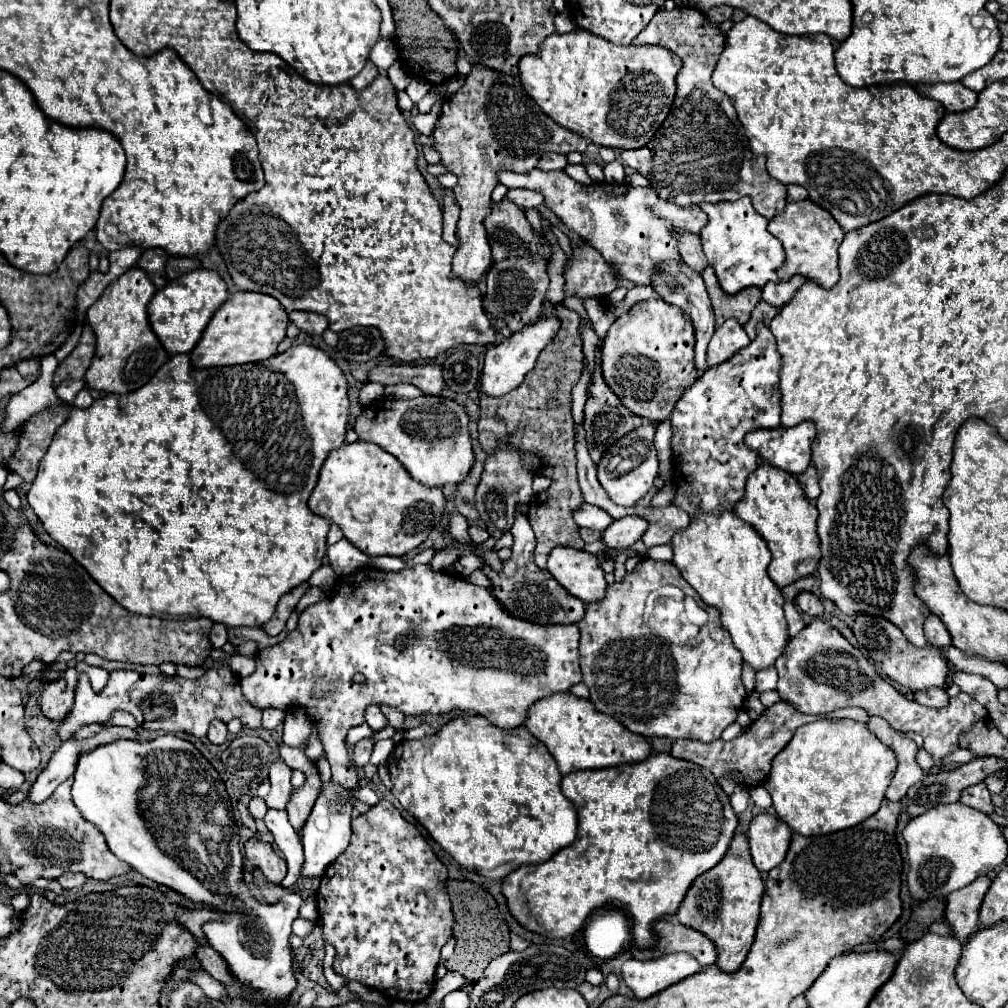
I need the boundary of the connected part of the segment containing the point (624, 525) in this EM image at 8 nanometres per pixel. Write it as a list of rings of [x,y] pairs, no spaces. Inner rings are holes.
[[[625,516],[621,520],[615,520],[603,532],[601,542],[609,550],[625,550],[641,538],[641,532],[645,532],[645,520],[641,520],[637,516]]]

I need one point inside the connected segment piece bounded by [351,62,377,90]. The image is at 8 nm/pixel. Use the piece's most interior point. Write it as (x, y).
(367, 75)

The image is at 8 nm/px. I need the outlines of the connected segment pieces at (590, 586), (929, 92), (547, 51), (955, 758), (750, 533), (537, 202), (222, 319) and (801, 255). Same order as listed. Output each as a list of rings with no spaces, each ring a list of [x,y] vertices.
[[[553,548],[549,562],[549,574],[581,602],[599,602],[605,596],[607,582],[597,558],[585,550]]]
[[[939,82],[939,84],[919,84],[917,92],[925,98],[937,100],[947,112],[965,112],[977,104],[977,92],[965,88],[961,82]]]
[[[585,30],[547,36],[539,54],[521,58],[519,78],[539,108],[597,146],[637,150],[667,118],[681,58],[661,46],[619,46]]]
[[[957,748],[957,750],[953,750],[953,754],[949,754],[945,760],[943,760],[943,764],[947,766],[947,764],[963,764],[963,762],[971,762],[975,756],[969,752],[969,750],[965,750],[965,748]]]
[[[725,510],[721,514],[697,512],[691,516],[685,530],[673,534],[671,546],[673,564],[679,568],[681,576],[695,588],[703,604],[721,610],[721,624],[731,634],[733,644],[741,650],[743,660],[755,670],[773,666],[789,642],[789,636],[781,588],[767,576],[771,552],[765,540],[751,524],[737,518],[731,510]]]
[[[509,190],[507,198],[519,208],[539,208],[543,204],[543,196],[535,190]]]
[[[235,292],[209,320],[209,326],[191,352],[191,364],[193,368],[213,368],[267,360],[277,354],[277,344],[285,338],[287,324],[287,312],[271,296],[259,292]]]
[[[811,200],[793,202],[793,204],[787,204],[781,214],[769,220],[767,230],[781,240],[787,256],[779,272],[781,280],[789,280],[799,274],[807,280],[813,280],[821,288],[833,288],[837,284],[839,280],[837,248],[845,234],[841,226],[833,220],[833,216],[829,216],[829,212],[825,212],[823,208],[817,208],[817,204],[813,204]]]

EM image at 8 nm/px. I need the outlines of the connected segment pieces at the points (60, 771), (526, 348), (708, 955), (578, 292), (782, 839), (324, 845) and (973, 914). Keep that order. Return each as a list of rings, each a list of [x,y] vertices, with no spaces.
[[[107,726],[99,734],[93,734],[91,738],[63,742],[51,756],[49,764],[39,772],[37,780],[33,782],[29,800],[33,800],[33,802],[47,800],[61,782],[65,782],[67,778],[71,778],[75,774],[77,762],[83,752],[91,752],[93,748],[97,748],[101,744],[109,744],[109,742],[115,742],[121,738],[137,740],[137,732],[131,728],[123,728],[123,726]]]
[[[545,302],[543,304],[547,318],[539,318],[537,324],[531,324],[529,328],[523,328],[521,332],[513,334],[511,338],[507,338],[505,342],[501,342],[499,346],[491,346],[485,354],[485,362],[483,362],[483,374],[481,374],[481,384],[479,384],[479,392],[487,394],[487,396],[503,396],[507,392],[511,392],[513,388],[517,388],[525,374],[535,366],[535,360],[539,356],[539,352],[545,348],[545,344],[549,344],[549,340],[555,336],[557,332],[557,324],[559,320],[553,320],[553,304]]]
[[[659,920],[653,924],[653,932],[657,936],[655,952],[659,952],[659,954],[687,952],[701,966],[711,966],[717,960],[717,950],[713,946],[713,942],[693,928]]]
[[[581,240],[577,246],[579,248],[573,248],[571,262],[565,266],[563,294],[607,302],[609,294],[619,286],[617,272],[593,246],[589,246],[589,242]]]
[[[771,814],[755,816],[747,830],[753,864],[761,872],[769,872],[777,864],[781,864],[789,848],[789,836],[791,828],[777,816]]]
[[[329,782],[323,784],[321,794],[305,822],[305,830],[299,832],[301,836],[301,844],[305,848],[305,864],[303,864],[303,878],[317,878],[319,874],[325,872],[325,868],[337,860],[337,856],[349,846],[349,838],[351,838],[351,808],[353,802],[363,802],[370,807],[377,805],[379,798],[377,794],[365,786],[365,788],[355,788],[355,790],[347,790],[341,788],[337,782]]]
[[[979,876],[969,886],[947,896],[949,908],[945,910],[945,918],[953,926],[953,932],[961,944],[967,944],[969,936],[979,930],[979,908],[989,886],[991,880],[987,876]]]

